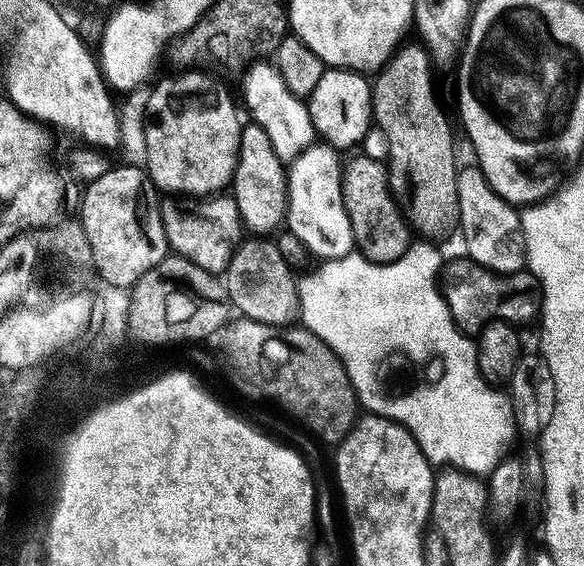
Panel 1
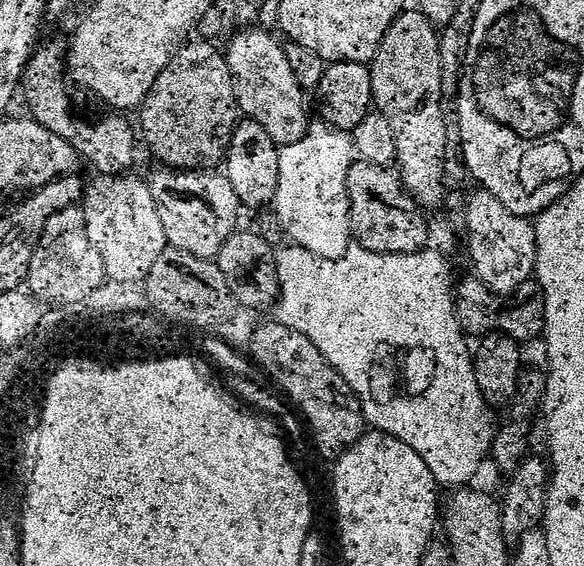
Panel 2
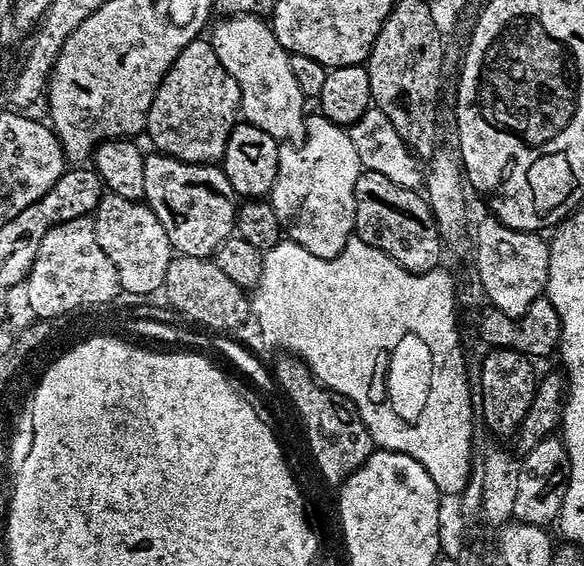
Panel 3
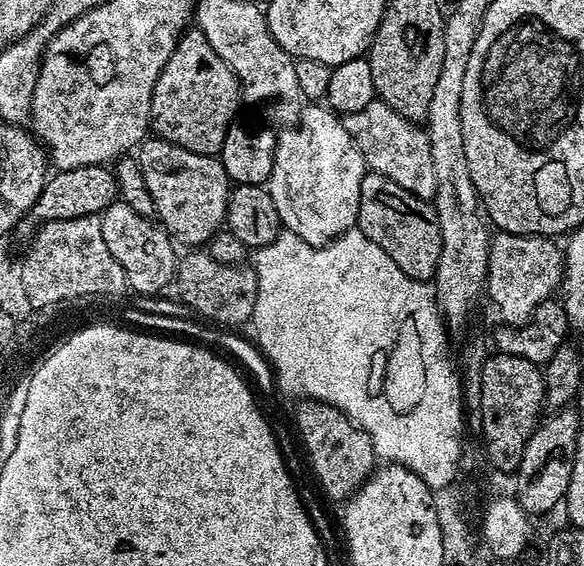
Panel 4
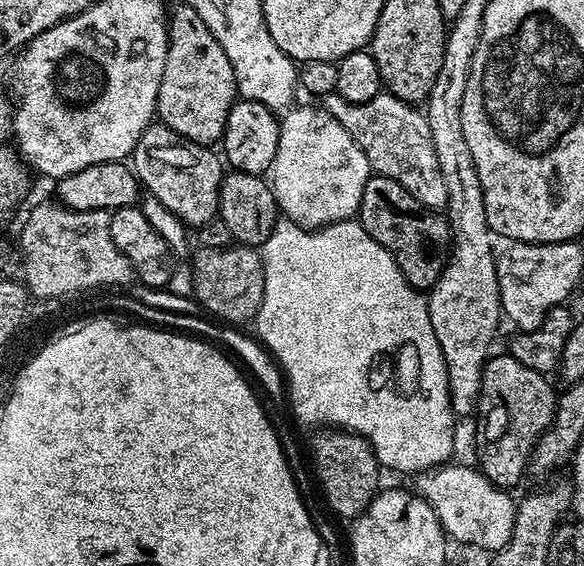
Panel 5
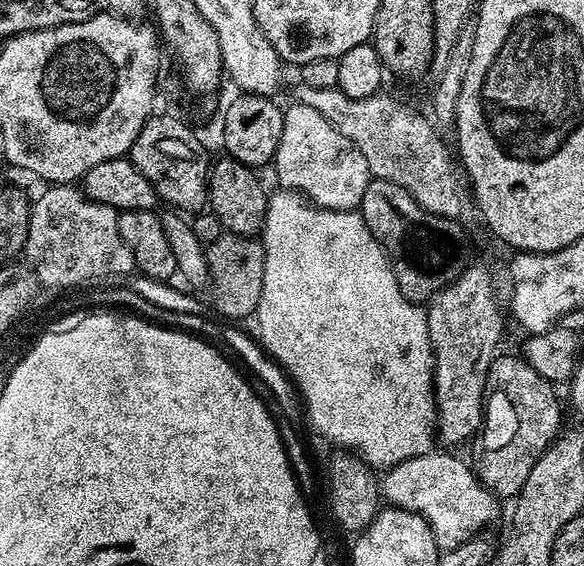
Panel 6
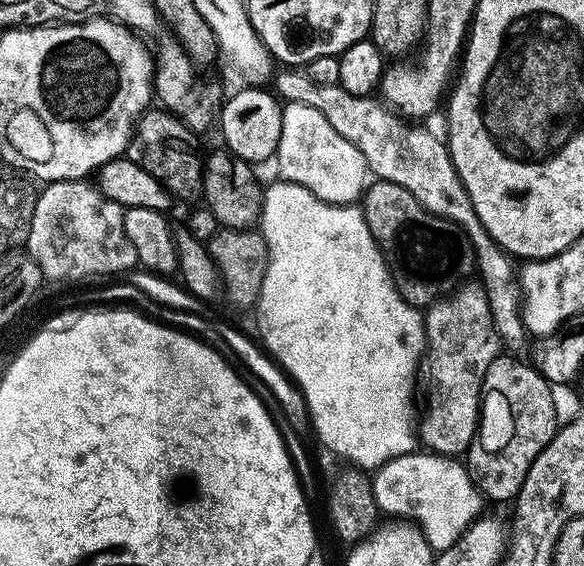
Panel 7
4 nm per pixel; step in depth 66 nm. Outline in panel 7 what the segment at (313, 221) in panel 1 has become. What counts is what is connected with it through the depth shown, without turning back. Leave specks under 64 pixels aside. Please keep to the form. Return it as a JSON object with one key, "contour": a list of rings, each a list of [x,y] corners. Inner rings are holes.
{"contour":[[[287,102],[282,107],[282,134],[278,138],[274,164],[280,167],[279,175],[283,179],[310,190],[328,204],[356,204],[370,180],[362,150],[358,150],[354,142],[346,142],[314,106],[302,102]]]}

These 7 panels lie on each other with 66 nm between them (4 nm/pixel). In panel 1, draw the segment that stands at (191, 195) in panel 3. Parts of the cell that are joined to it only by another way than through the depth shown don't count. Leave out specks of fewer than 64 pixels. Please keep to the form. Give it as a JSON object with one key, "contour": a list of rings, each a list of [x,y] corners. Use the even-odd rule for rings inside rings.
{"contour":[[[168,194],[160,200],[160,217],[168,247],[175,255],[202,266],[213,274],[228,267],[236,245],[242,239],[242,221],[236,201],[228,194],[213,194],[203,198],[183,194]]]}

